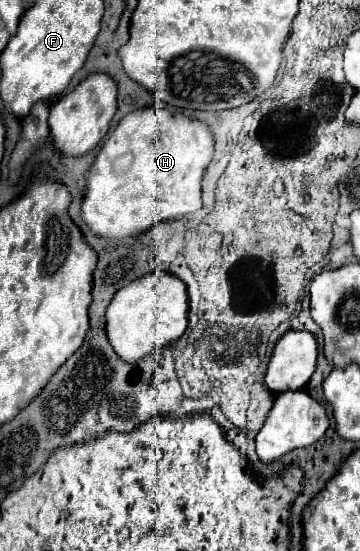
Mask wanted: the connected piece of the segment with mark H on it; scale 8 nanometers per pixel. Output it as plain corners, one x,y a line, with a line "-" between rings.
149,106
143,110
133,110
117,124
115,132
105,140
95,162
85,174
87,194
81,208
85,224
91,228
93,234
101,238
121,240
127,236
141,234
163,220
197,212
201,208
201,178
213,154
215,138
207,124
193,118
185,118
181,114
173,116
165,108

